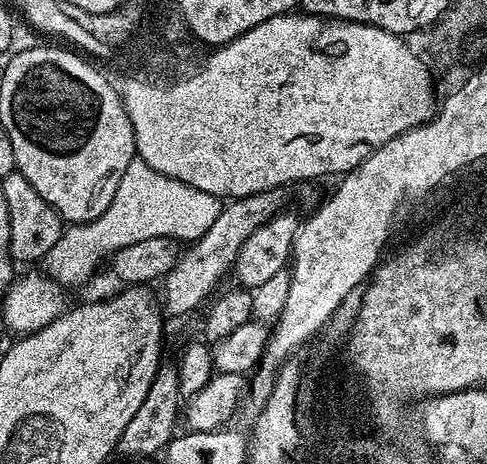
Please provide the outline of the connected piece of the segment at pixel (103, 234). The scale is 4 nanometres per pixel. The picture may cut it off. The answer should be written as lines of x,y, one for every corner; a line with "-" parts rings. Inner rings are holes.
135,159
127,171
123,171
123,179
119,183
119,191
115,191
115,199
111,199
111,207
107,207
99,219
82,225
69,225
62,232
59,243
51,247
43,265
48,276
62,287
81,285
100,267
104,257
105,260
112,258
114,253
131,243
139,243
139,239
181,239
185,233
186,242
197,241
207,227
219,219
222,208
222,198
207,195
207,191
199,191
193,185
179,183
179,179
171,179
147,167
145,161

